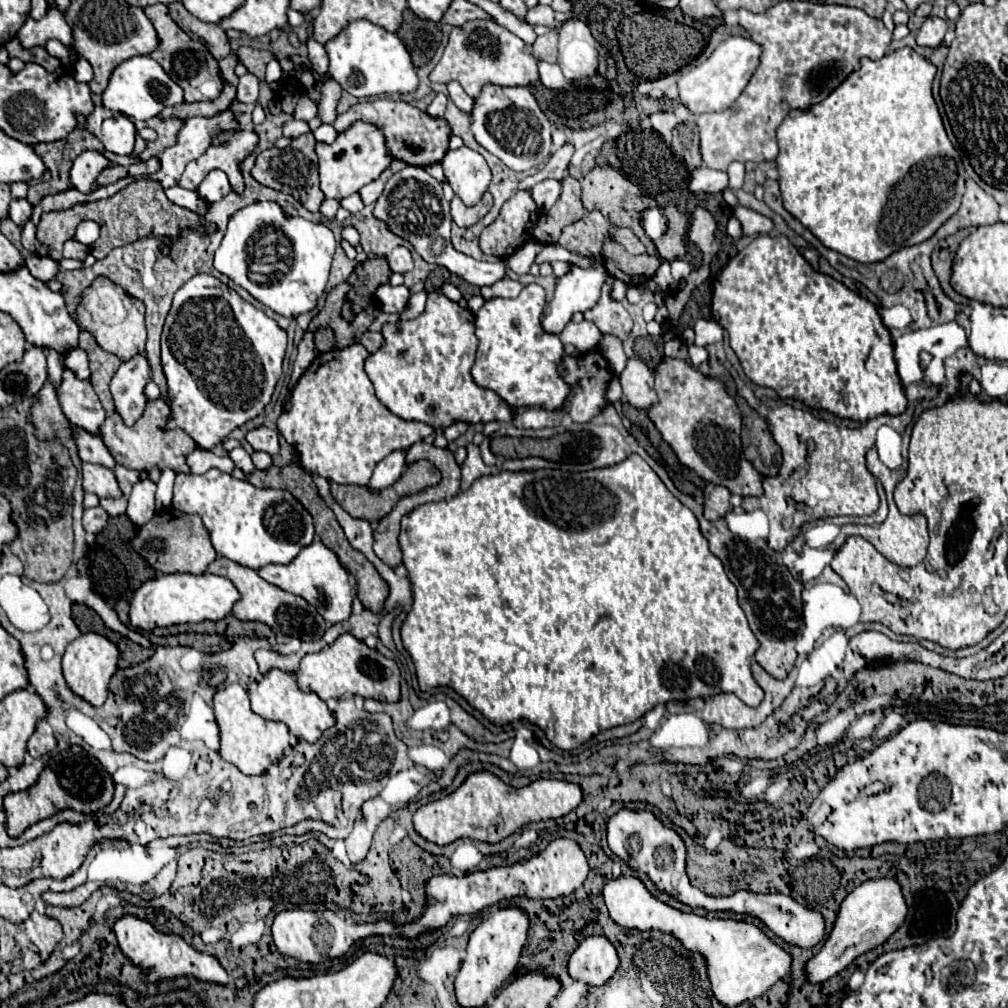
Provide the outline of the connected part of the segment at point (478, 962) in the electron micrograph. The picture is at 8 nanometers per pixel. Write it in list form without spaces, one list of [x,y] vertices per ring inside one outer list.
[[[511,905],[493,911],[485,921],[481,921],[469,937],[467,957],[455,979],[457,1001],[463,1007],[481,1007],[487,999],[503,985],[503,981],[517,969],[521,949],[527,941],[531,919],[523,907]]]

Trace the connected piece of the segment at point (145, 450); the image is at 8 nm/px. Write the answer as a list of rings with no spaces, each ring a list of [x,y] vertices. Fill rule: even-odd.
[[[101,369],[103,373],[99,373],[99,381],[95,377],[91,377],[91,384],[98,395],[107,417],[103,421],[103,425],[99,427],[99,435],[105,443],[105,447],[109,449],[109,453],[113,455],[113,459],[119,463],[119,465],[125,465],[125,467],[131,467],[131,469],[151,469],[151,467],[171,467],[173,471],[189,471],[187,465],[185,465],[185,457],[197,447],[195,441],[183,431],[183,429],[167,429],[167,421],[169,421],[169,405],[165,403],[163,399],[148,400],[147,409],[145,409],[145,415],[133,425],[133,427],[125,427],[119,413],[115,413],[115,405],[111,401],[111,393],[109,390],[109,384],[112,376],[115,374],[113,371],[107,371],[105,375],[105,369]]]

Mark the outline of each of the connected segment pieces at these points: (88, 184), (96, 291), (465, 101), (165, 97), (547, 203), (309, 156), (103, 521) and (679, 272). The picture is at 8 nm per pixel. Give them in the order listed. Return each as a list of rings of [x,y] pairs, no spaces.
[[[83,151],[71,167],[71,185],[83,193],[95,187],[97,175],[109,165],[109,161],[99,151]]]
[[[97,277],[91,287],[83,289],[81,301],[75,311],[75,321],[79,327],[87,329],[95,337],[95,341],[101,349],[127,361],[135,353],[145,351],[147,335],[145,335],[143,313],[145,313],[145,305],[141,299],[131,297],[123,287],[113,283],[109,277]]]
[[[449,81],[447,83],[447,89],[449,89],[449,95],[451,95],[451,101],[465,113],[471,111],[471,105],[473,105],[473,99],[463,91],[463,87],[459,85],[459,81]]]
[[[135,55],[121,65],[117,65],[109,77],[109,83],[103,91],[103,107],[111,111],[119,111],[127,117],[135,117],[137,121],[145,121],[153,115],[159,115],[163,107],[175,105],[183,101],[183,91],[179,85],[163,71],[163,67],[151,59],[149,55]]]
[[[555,179],[539,181],[535,187],[529,189],[529,193],[531,193],[531,197],[533,197],[533,201],[537,203],[539,209],[547,209],[547,207],[551,207],[557,201],[557,197],[561,193],[559,181],[555,181]]]
[[[305,133],[305,135],[295,137],[287,149],[267,149],[267,151],[263,151],[263,153],[257,155],[257,161],[255,161],[253,169],[251,169],[251,175],[261,185],[277,189],[281,193],[289,193],[293,197],[295,197],[295,189],[297,189],[299,201],[303,203],[303,207],[307,207],[309,211],[317,213],[319,205],[321,205],[321,201],[325,197],[323,197],[321,189],[319,189],[317,155],[315,155],[313,147],[315,147],[313,133]]]
[[[91,507],[91,509],[83,511],[83,527],[89,533],[103,531],[103,527],[107,525],[107,519],[109,519],[109,515],[103,507]]]
[[[673,259],[673,277],[677,281],[685,279],[691,273],[691,270],[692,268],[689,262],[683,261],[683,259]]]

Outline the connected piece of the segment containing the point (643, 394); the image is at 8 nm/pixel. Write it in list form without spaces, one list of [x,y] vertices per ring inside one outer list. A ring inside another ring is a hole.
[[[631,357],[627,359],[627,365],[623,373],[619,375],[621,387],[623,387],[623,397],[637,409],[647,409],[649,405],[655,403],[655,391],[653,391],[653,375],[649,367],[637,359]]]

